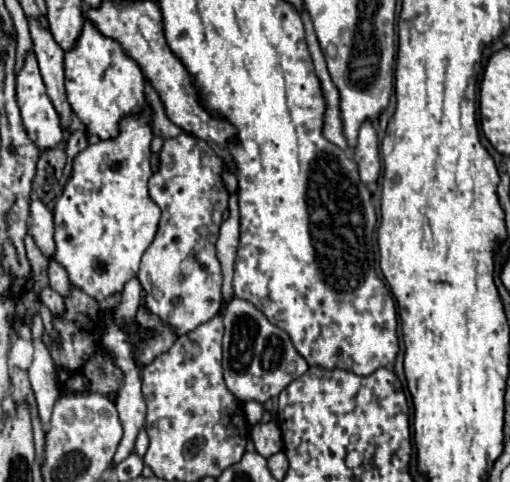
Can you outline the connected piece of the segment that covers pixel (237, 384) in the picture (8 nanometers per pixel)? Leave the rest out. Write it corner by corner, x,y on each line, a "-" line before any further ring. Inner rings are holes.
234,298
224,310
224,328
224,380
240,402
266,402
276,398
292,380
308,370
308,362
298,354
290,336
268,322
268,318
250,302

